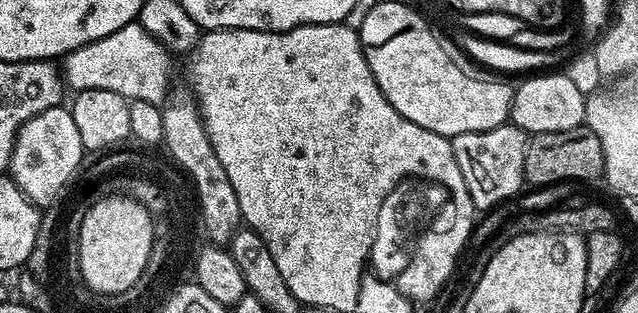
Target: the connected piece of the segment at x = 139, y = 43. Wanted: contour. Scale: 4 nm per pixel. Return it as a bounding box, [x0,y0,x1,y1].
[63,22,171,106]

